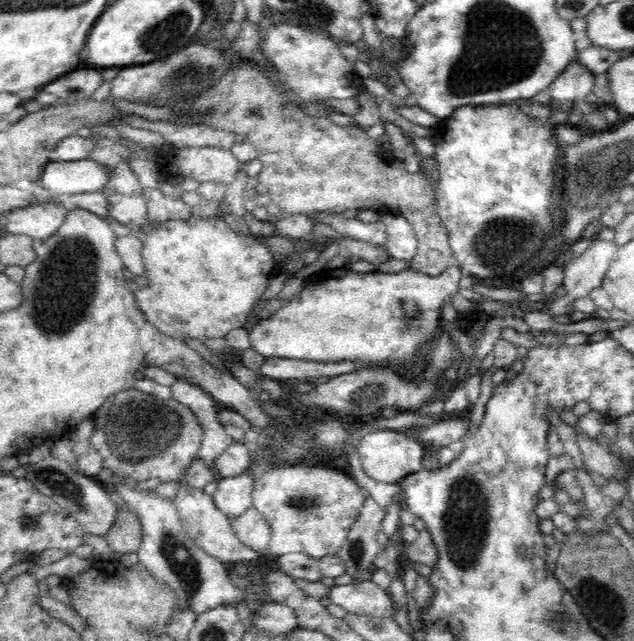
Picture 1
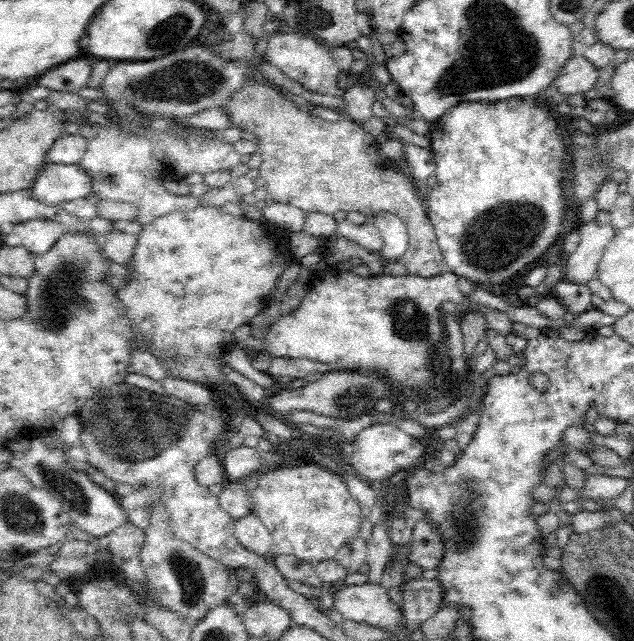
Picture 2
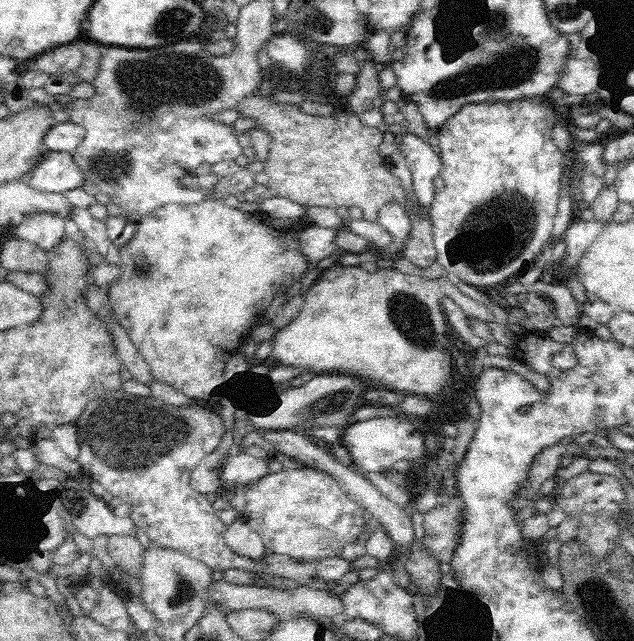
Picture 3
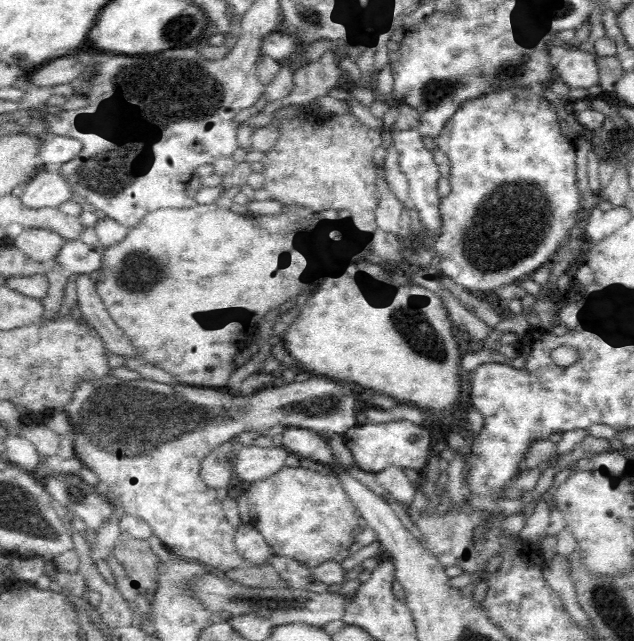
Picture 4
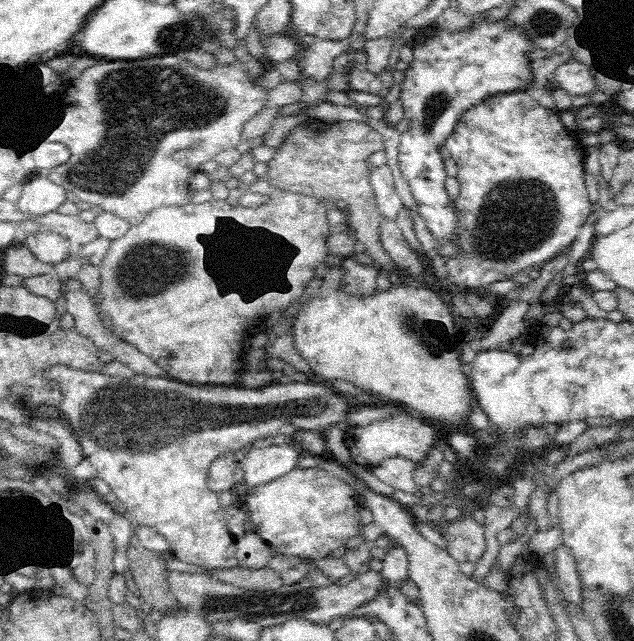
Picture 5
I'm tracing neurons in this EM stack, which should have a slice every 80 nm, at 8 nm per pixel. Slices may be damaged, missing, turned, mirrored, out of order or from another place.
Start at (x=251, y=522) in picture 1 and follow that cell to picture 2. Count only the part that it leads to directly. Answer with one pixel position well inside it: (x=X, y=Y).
(x=250, y=531)

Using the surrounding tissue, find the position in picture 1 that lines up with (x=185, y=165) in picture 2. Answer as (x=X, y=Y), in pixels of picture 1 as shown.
(x=183, y=167)

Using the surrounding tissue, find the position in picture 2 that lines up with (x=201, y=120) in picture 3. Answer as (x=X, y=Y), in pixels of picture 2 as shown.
(x=201, y=125)

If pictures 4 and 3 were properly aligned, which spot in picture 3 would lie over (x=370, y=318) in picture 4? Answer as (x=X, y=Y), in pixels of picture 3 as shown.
(x=370, y=311)

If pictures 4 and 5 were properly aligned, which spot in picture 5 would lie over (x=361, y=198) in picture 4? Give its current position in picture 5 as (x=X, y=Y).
(x=364, y=194)

